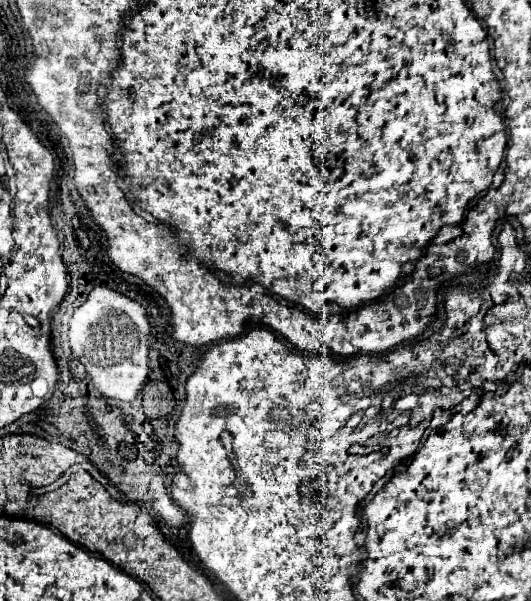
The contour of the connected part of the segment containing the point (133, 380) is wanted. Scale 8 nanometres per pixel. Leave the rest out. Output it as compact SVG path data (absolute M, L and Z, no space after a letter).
M104 286L92 288L92 292L88 294L88 300L74 312L68 328L70 346L80 348L74 354L84 354L78 360L84 364L86 374L92 378L94 386L104 396L116 398L122 402L132 402L148 380L148 336L150 336L150 322L142 304Z

